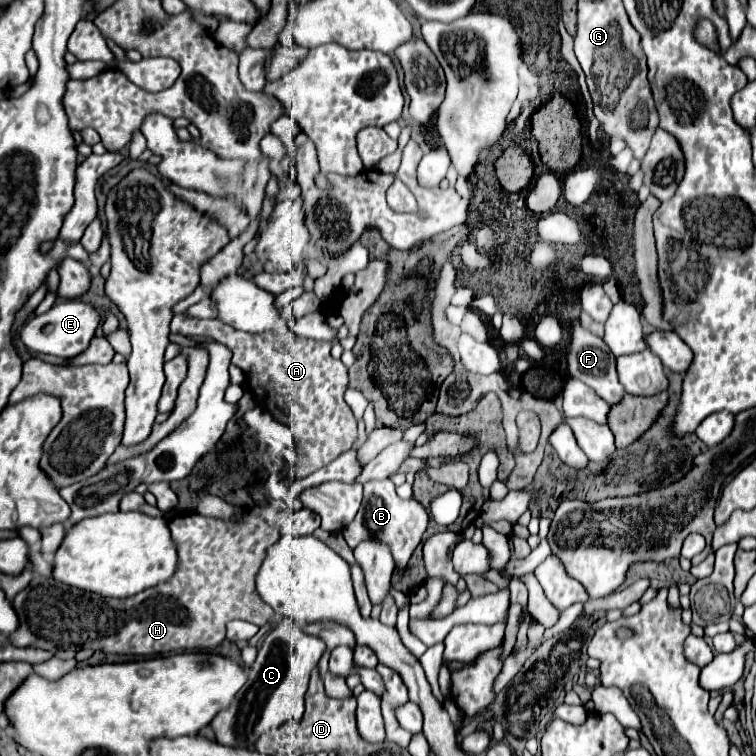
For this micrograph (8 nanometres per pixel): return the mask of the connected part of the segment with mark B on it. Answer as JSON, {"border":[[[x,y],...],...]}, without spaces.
{"border":[[[375,480],[375,482],[365,484],[361,510],[357,512],[357,518],[343,530],[343,536],[351,548],[355,548],[363,540],[385,542],[393,554],[397,574],[403,574],[413,550],[423,538],[427,524],[429,524],[429,514],[419,502],[415,502],[413,498],[411,500],[399,498],[391,480]]]}

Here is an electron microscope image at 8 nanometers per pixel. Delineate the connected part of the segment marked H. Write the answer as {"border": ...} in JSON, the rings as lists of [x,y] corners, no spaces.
{"border":[[[271,500],[267,502],[265,506],[253,506],[249,510],[245,510],[241,514],[239,520],[223,520],[223,518],[207,518],[199,512],[177,512],[173,518],[169,518],[169,530],[171,530],[171,538],[175,538],[175,546],[177,546],[177,554],[179,554],[179,566],[175,570],[175,574],[167,580],[167,582],[161,582],[159,586],[151,586],[139,594],[135,594],[135,598],[103,598],[99,594],[91,594],[91,592],[85,592],[85,590],[79,590],[79,588],[73,588],[73,586],[67,586],[67,584],[61,584],[53,578],[45,578],[45,576],[39,576],[35,574],[33,580],[29,582],[29,590],[21,590],[17,596],[15,596],[15,612],[19,616],[19,626],[15,630],[15,634],[9,634],[9,642],[13,646],[33,646],[33,648],[43,648],[43,650],[51,650],[51,652],[57,652],[57,650],[81,650],[81,648],[93,648],[93,650],[103,650],[103,652],[111,652],[111,654],[137,654],[137,656],[155,656],[155,654],[167,654],[167,652],[173,652],[173,650],[179,650],[179,652],[187,652],[187,650],[209,650],[209,648],[217,648],[223,640],[225,640],[225,624],[229,620],[247,620],[251,624],[257,624],[257,626],[263,626],[269,622],[269,618],[273,616],[273,610],[271,606],[267,606],[259,594],[255,594],[255,574],[259,572],[261,568],[261,562],[263,562],[263,556],[265,556],[265,550],[277,542],[277,538],[281,536],[281,526],[279,526],[279,516],[287,512],[287,504],[285,500]]]}

